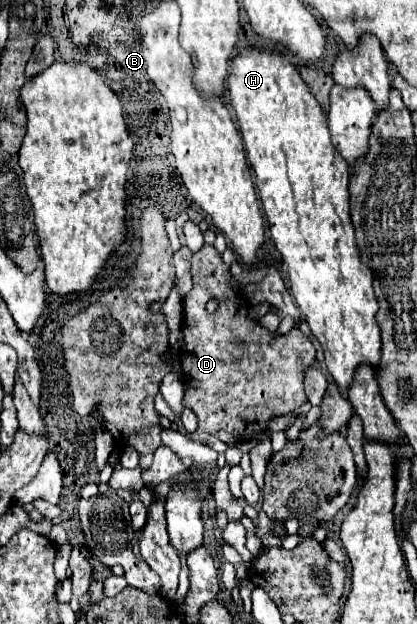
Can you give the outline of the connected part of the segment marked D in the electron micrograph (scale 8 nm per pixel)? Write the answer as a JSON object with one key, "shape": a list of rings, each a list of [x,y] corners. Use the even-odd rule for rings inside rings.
{"shape":[[[204,245],[198,253],[192,255],[194,287],[182,299],[184,343],[180,349],[180,359],[182,359],[182,373],[188,377],[184,405],[188,405],[198,417],[196,433],[186,435],[188,439],[194,439],[194,441],[202,441],[210,435],[216,435],[218,431],[228,431],[238,437],[258,435],[260,431],[266,431],[268,421],[272,417],[286,415],[306,403],[302,379],[304,379],[304,369],[308,369],[314,363],[314,353],[316,353],[314,345],[296,327],[290,329],[286,335],[276,337],[274,333],[258,325],[258,321],[250,319],[244,297],[230,287],[230,277],[232,277],[230,269],[224,265],[222,257],[212,245]],[[210,299],[218,299],[220,309],[216,313],[206,311],[206,303]]]}

